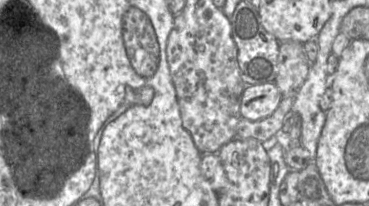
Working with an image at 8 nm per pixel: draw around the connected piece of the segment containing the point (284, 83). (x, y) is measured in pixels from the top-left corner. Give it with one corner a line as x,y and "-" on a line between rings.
297,41
280,42
278,74
274,83
283,95
296,94
307,79
310,66
304,44

